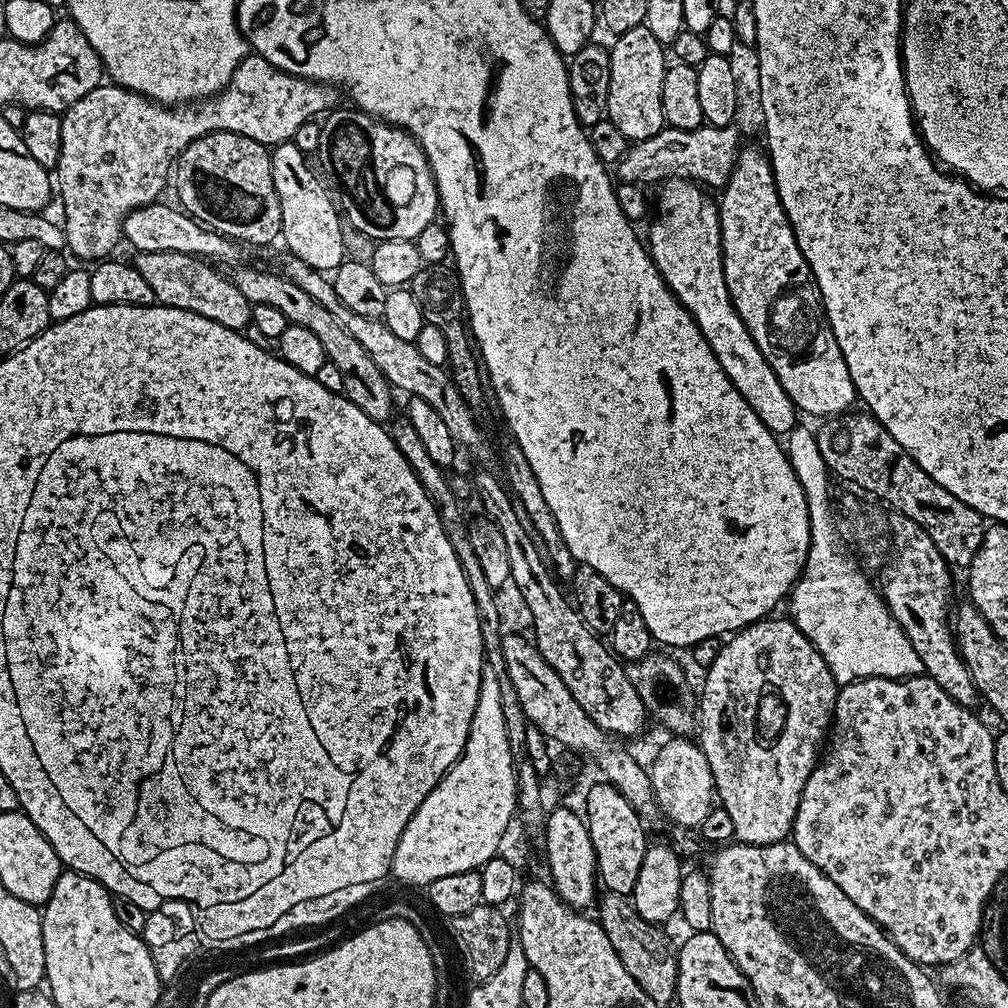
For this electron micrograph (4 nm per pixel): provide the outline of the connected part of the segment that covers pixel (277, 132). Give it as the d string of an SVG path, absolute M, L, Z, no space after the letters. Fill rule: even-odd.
M255 54L245 55L244 61L236 67L230 82L221 92L199 103L188 102L183 106L158 104L118 84L101 83L99 88L90 90L86 98L78 98L78 102L74 102L62 116L62 150L54 169L54 180L58 185L58 196L64 199L62 227L67 251L73 257L76 255L80 260L91 262L111 257L116 243L121 243L124 219L135 208L155 204L161 199L160 191L167 184L169 187L174 165L190 142L211 132L233 132L254 138L254 142L259 144L287 144L294 140L295 131L303 123L335 109L338 104L336 96L337 89L317 80L304 80L301 76L286 74L266 62L266 58Z

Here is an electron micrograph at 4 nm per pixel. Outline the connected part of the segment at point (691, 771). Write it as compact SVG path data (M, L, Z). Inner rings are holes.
M668 738L668 741L656 752L656 757L650 763L652 777L652 795L660 806L660 811L665 817L669 816L676 824L684 828L699 829L703 819L714 807L714 785L710 762L706 762L706 754L701 750L699 743L692 738Z

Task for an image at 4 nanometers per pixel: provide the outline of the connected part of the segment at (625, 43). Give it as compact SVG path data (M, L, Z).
M643 26L634 30L626 30L621 36L615 37L614 43L616 45L611 45L610 48L610 88L607 119L612 120L614 126L618 126L618 130L622 130L622 134L626 134L629 142L654 138L654 134L658 134L666 126L664 111L662 110L662 78L666 67L666 59L664 60L664 52L666 56L665 45L660 44L658 38L654 38L654 34L650 34L650 30Z

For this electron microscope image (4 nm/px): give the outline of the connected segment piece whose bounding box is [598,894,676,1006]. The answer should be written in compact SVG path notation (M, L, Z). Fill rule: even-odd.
M605 895L605 900L599 901L600 916L598 922L610 938L610 946L614 946L614 954L626 966L626 974L646 990L646 994L657 1006L673 1003L676 1000L676 956L668 953L666 949L660 948L660 940L656 937L657 929L648 924L636 912L631 899L623 896Z

